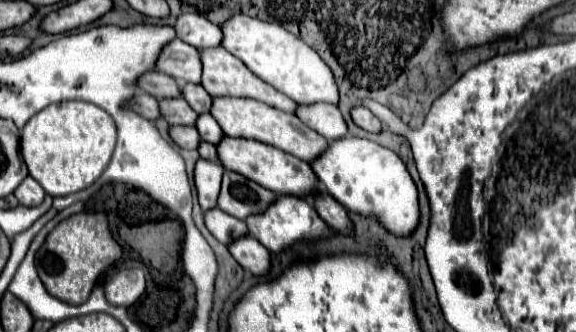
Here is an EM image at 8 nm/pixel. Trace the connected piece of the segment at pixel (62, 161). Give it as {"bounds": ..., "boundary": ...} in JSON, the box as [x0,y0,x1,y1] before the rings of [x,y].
{"bounds":[21,102,117,196],"boundary":[[[59,102],[43,108],[21,130],[21,156],[29,174],[49,196],[67,196],[91,186],[107,168],[115,148],[117,130],[113,118],[89,102]]]}

